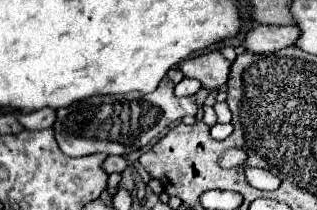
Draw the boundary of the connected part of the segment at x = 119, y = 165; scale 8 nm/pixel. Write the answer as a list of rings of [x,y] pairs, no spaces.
[[[109,155],[107,159],[105,159],[105,171],[107,173],[113,173],[113,171],[125,171],[125,167],[127,167],[127,159],[125,157],[115,157],[115,155]]]

